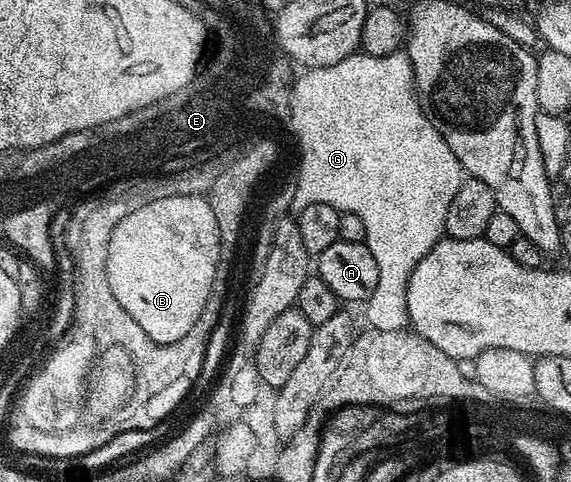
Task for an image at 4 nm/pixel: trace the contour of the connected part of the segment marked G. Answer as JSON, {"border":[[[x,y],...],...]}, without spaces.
{"border":[[[355,52],[348,55],[344,60],[340,60],[338,64],[328,64],[327,66],[315,66],[302,72],[295,82],[289,87],[289,91],[294,94],[294,126],[298,126],[298,134],[302,134],[302,154],[300,155],[300,161],[296,166],[296,175],[298,174],[298,180],[293,183],[292,188],[298,191],[298,200],[292,204],[295,211],[308,208],[308,204],[332,204],[332,208],[336,208],[342,214],[351,214],[352,216],[360,216],[360,221],[364,223],[364,232],[366,233],[366,246],[372,252],[372,257],[376,260],[376,269],[380,272],[380,280],[376,284],[376,292],[372,292],[372,296],[364,304],[364,310],[366,310],[366,318],[368,321],[369,329],[372,330],[400,330],[407,325],[408,319],[406,317],[406,293],[408,292],[408,280],[412,276],[412,272],[416,268],[416,264],[420,264],[420,260],[424,260],[424,256],[430,251],[434,245],[440,241],[443,237],[446,229],[446,217],[448,216],[448,208],[452,204],[452,200],[456,200],[456,192],[460,192],[462,183],[464,181],[464,171],[460,160],[456,160],[456,152],[452,152],[452,148],[448,148],[448,144],[444,140],[444,136],[434,126],[434,123],[426,117],[426,113],[422,110],[421,104],[418,103],[418,94],[414,90],[414,73],[412,72],[412,64],[410,59],[406,57],[405,53],[397,52],[389,54],[388,56],[368,56],[361,52]]]}

